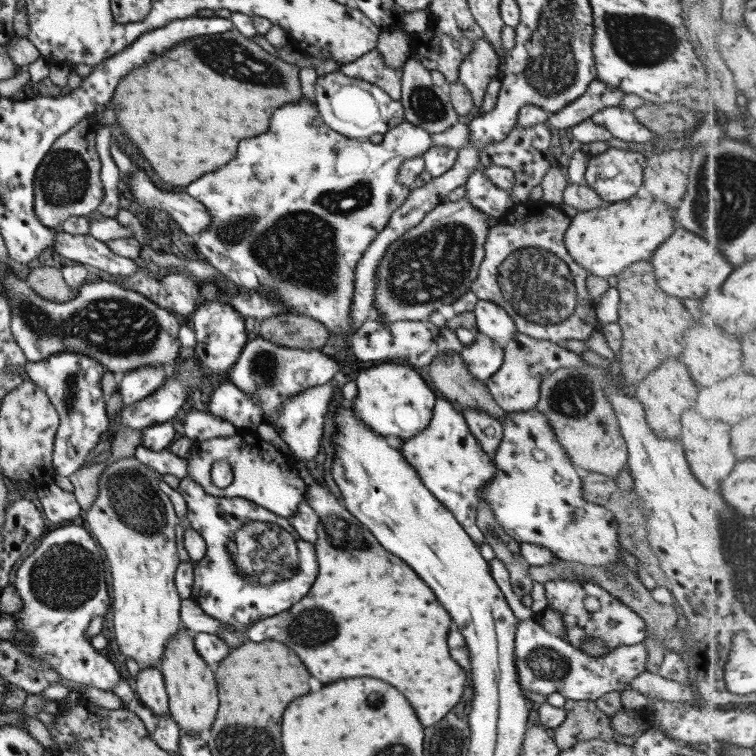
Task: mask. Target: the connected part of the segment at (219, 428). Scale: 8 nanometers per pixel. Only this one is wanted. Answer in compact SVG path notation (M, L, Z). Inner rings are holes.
M194 408L187 410L180 421L184 435L192 440L225 438L240 432L230 422Z

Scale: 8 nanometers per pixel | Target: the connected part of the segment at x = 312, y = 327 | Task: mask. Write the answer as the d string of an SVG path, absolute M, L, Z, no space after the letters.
M277 314L261 320L258 336L282 347L297 347L301 351L320 349L329 332L321 322L304 315Z

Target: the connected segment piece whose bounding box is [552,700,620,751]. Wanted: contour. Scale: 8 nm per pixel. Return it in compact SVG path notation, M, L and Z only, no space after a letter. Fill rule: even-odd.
M566 700L562 707L565 712L564 722L552 730L552 740L560 751L570 749L582 741L620 739L610 728L610 717L597 710L594 702Z

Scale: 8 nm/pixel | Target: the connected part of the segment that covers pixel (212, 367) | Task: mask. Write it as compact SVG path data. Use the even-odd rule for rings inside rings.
M218 301L200 304L188 318L191 321L191 329L195 333L195 344L192 346L193 354L211 373L225 374L235 365L242 346L249 339L245 333L243 318L239 317L232 307Z

